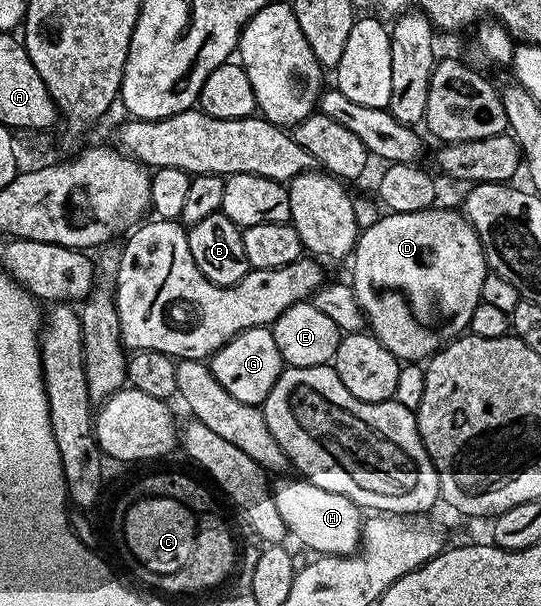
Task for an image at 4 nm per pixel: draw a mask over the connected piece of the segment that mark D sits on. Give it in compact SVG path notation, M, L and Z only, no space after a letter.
M434 207L432 209L424 209L423 211L415 211L414 213L386 212L379 217L377 223L360 230L357 244L351 254L352 261L353 278L351 278L351 284L355 295L359 299L359 307L365 312L368 328L371 330L373 336L381 340L383 347L387 347L387 351L391 351L391 355L395 355L397 360L402 363L424 362L426 359L432 357L446 343L462 336L468 330L469 324L471 323L471 315L475 311L475 307L482 302L483 279L487 272L485 252L481 246L479 235L471 227L471 223L467 218L465 218L464 212L458 210L456 213L453 209Z

